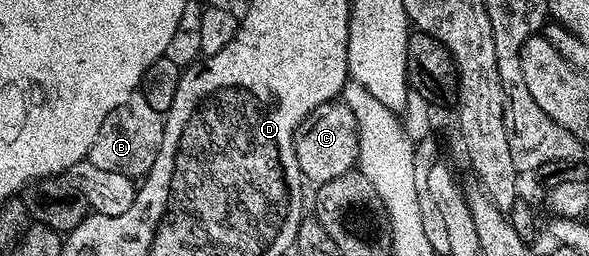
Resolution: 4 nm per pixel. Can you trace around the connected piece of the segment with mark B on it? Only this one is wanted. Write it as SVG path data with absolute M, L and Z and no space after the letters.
M139 91L132 93L121 107L107 116L105 123L101 123L101 131L97 131L97 139L91 144L89 160L104 171L117 172L132 179L146 178L157 159L157 151L161 151L164 120L164 114L153 111Z

